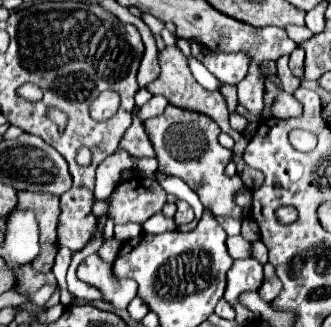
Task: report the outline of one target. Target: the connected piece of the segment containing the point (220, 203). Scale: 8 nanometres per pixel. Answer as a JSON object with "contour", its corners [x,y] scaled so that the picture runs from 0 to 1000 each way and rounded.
{"contour":[[[505,324],[486,355],[438,367],[456,440],[474,465],[480,526],[498,538],[547,544],[607,612],[607,624],[637,642],[650,661],[698,661],[728,673],[728,636],[710,624],[710,593],[740,581],[740,563],[722,538],[680,538],[680,508],[698,489],[698,459],[662,440],[662,391],[644,367],[595,343],[559,343],[535,324]]]}

